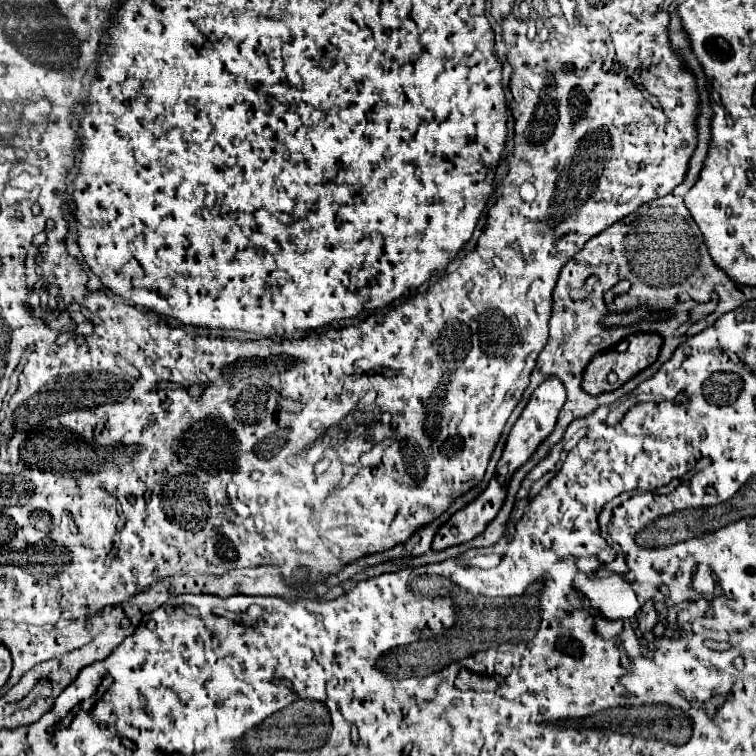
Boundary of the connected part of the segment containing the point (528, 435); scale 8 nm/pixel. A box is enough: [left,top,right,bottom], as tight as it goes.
[502,380,566,476]

